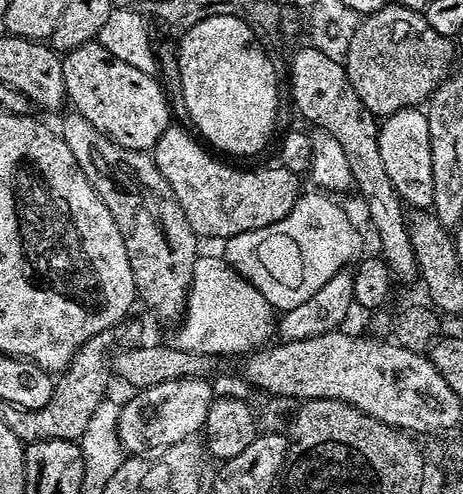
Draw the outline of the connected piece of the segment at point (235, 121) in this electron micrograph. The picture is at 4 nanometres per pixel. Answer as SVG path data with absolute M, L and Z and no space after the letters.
M210 17L190 29L178 45L183 105L192 123L199 128L198 136L212 150L220 149L215 150L220 154L251 157L261 152L275 129L279 81L271 62L274 60L259 44L250 27L241 23L241 19Z

